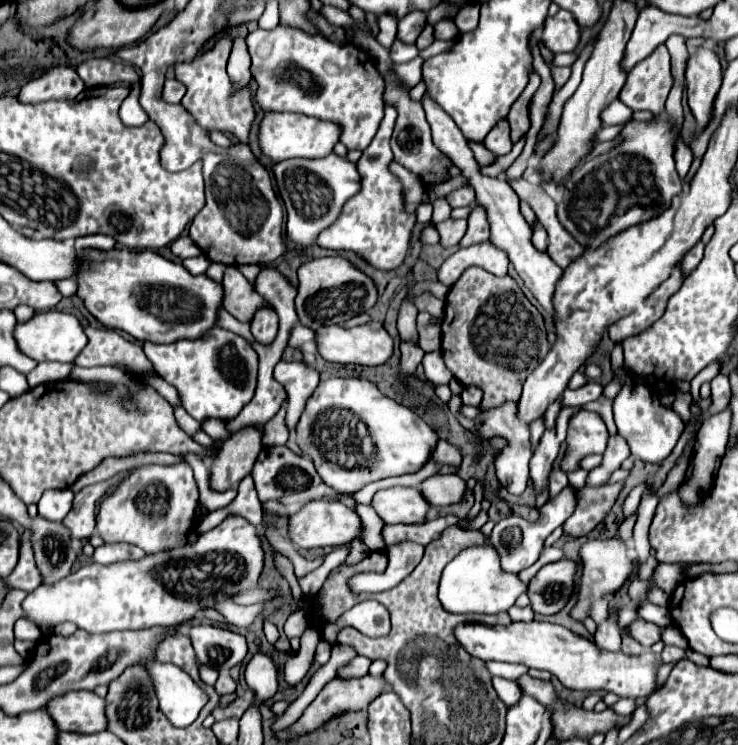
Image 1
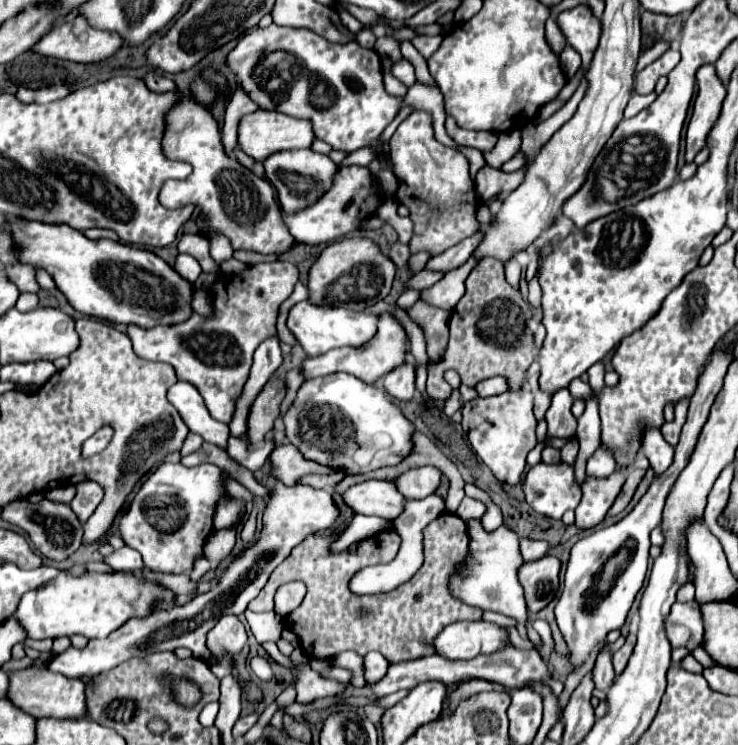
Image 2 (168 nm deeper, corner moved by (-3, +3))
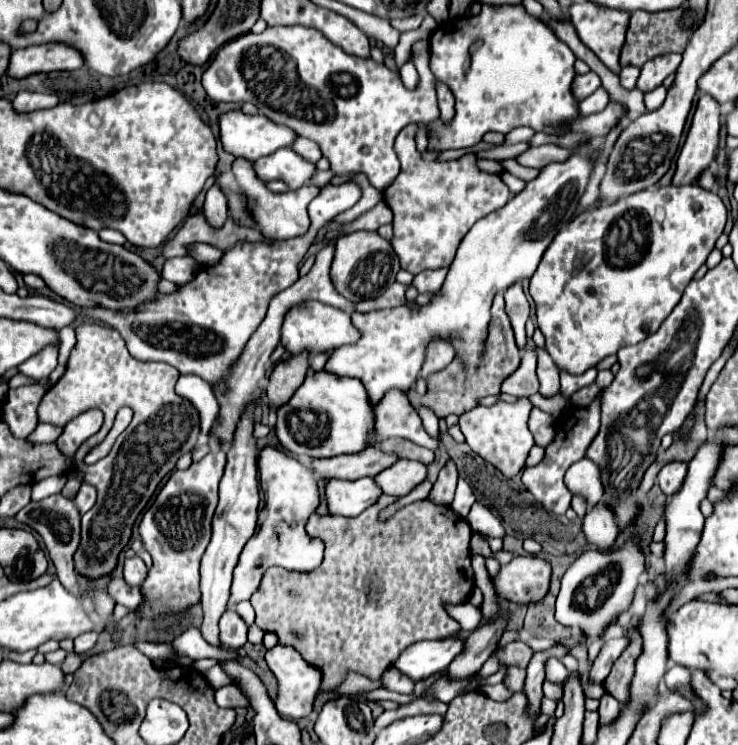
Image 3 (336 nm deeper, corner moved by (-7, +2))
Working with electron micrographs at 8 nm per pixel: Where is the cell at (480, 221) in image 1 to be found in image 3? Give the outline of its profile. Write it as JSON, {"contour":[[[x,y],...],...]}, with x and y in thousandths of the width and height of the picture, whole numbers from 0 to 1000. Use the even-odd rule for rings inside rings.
{"contour":[[[599,360],[599,362],[575,362],[575,365],[561,370],[558,384],[566,389],[566,395],[591,392],[599,384],[599,379],[602,379],[604,365],[607,365],[607,360]]]}

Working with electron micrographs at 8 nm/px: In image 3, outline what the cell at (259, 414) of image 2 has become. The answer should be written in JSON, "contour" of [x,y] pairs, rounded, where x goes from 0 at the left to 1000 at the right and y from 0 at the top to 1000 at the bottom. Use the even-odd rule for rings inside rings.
{"contour":[[[398,475],[390,483],[377,486],[371,499],[366,502],[366,513],[360,518],[360,532],[369,545],[382,545],[393,537],[393,532],[412,513],[415,499],[420,494],[420,475]]]}

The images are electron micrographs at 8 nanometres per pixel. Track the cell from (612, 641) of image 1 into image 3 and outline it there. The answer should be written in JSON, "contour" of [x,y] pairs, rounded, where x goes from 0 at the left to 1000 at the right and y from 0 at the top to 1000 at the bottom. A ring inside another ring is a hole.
{"contour":[[[818,932],[813,937],[810,956],[813,956],[813,974],[821,974],[821,972],[832,969],[832,964],[837,964],[837,958],[843,956],[843,950],[840,950],[840,942],[835,937],[829,937],[827,932]]]}

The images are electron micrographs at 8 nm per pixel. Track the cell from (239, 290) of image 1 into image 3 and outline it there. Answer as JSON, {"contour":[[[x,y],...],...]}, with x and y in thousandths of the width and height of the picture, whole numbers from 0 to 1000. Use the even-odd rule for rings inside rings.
{"contour":[[[409,405],[388,421],[382,432],[382,464],[393,475],[404,475],[409,470],[420,472],[442,472],[442,470],[455,470],[466,462],[477,462],[488,454],[488,446],[480,440],[474,424],[453,411],[436,408],[436,405]]]}

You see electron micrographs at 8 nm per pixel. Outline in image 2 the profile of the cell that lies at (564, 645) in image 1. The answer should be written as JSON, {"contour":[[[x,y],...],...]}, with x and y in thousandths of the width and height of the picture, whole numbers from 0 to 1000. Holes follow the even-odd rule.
{"contour":[[[618,834],[588,860],[593,879],[604,885],[642,885],[680,874],[688,866],[691,855],[686,842],[661,834]]]}

